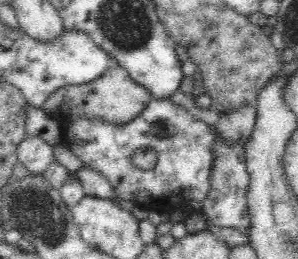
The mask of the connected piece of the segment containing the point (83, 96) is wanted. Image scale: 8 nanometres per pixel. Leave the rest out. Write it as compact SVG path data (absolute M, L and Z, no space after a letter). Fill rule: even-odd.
M110 59L110 67L102 77L88 83L68 86L63 101L71 109L67 121L74 119L74 116L90 116L91 119L104 119L109 128L115 128L135 119L152 98L148 88L134 81L123 67Z

